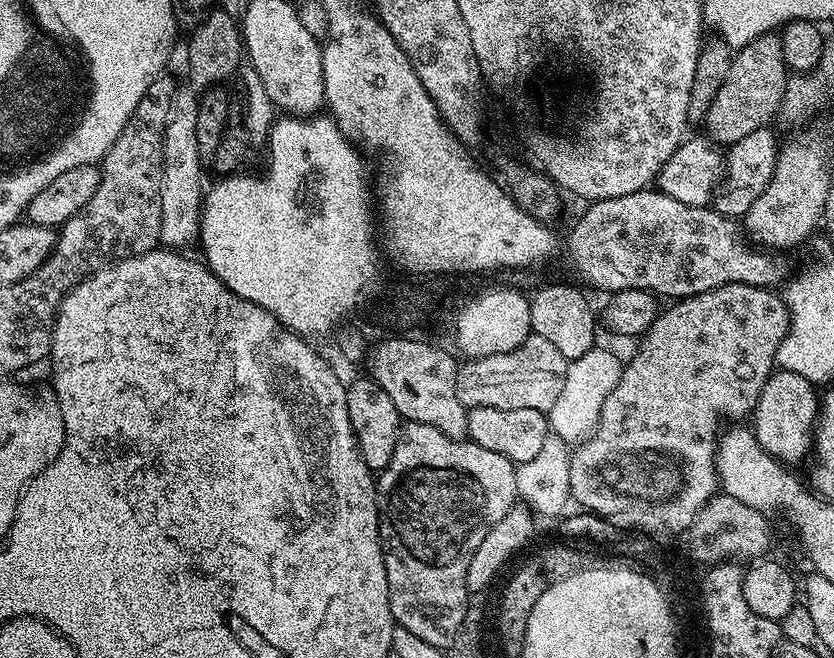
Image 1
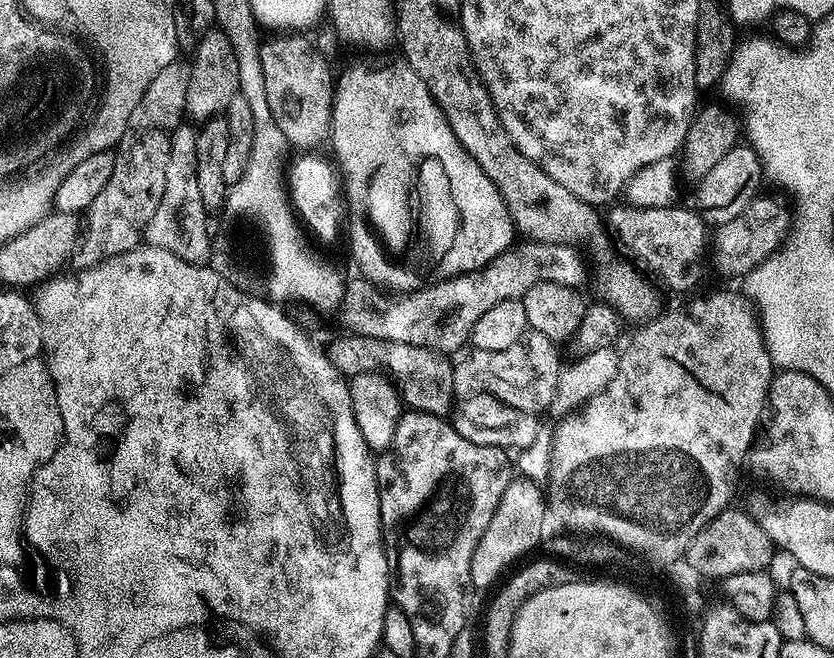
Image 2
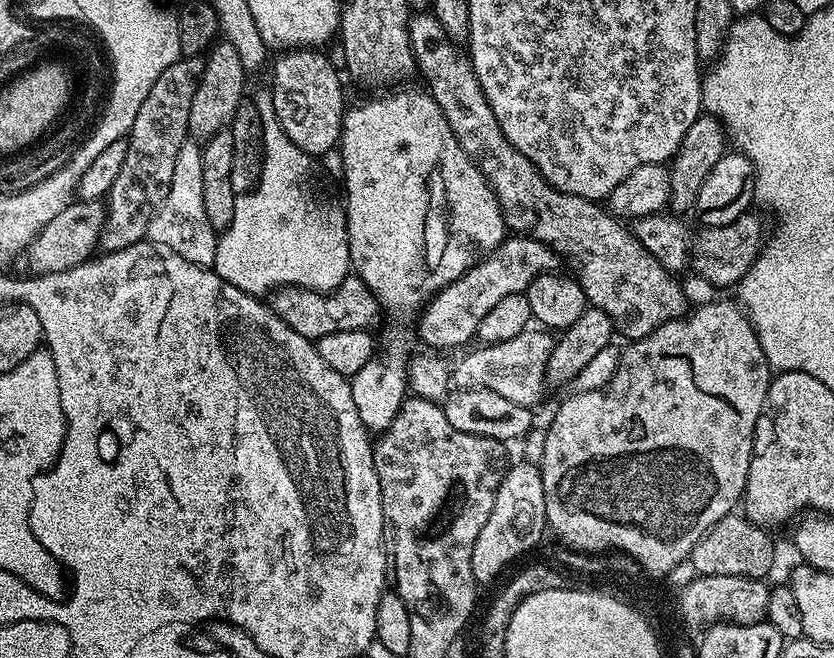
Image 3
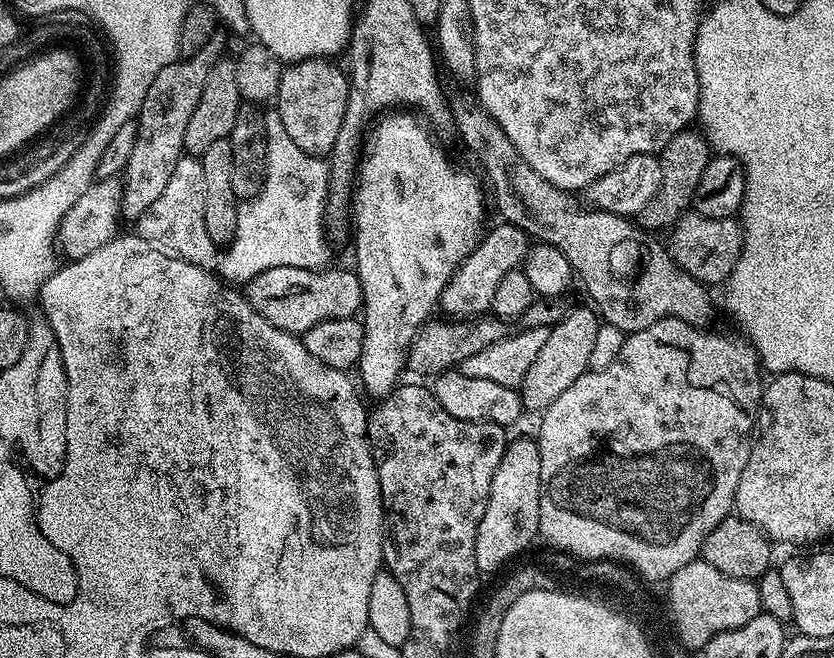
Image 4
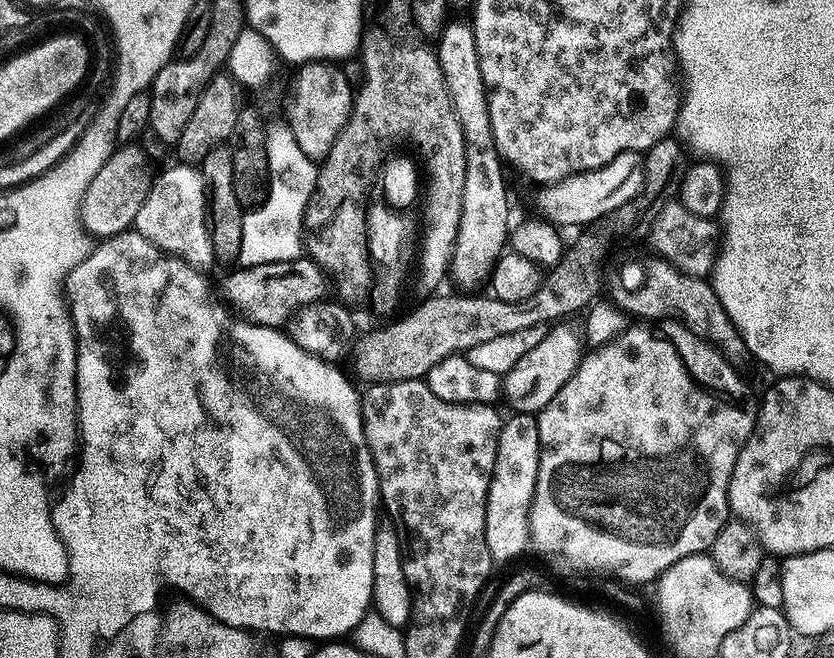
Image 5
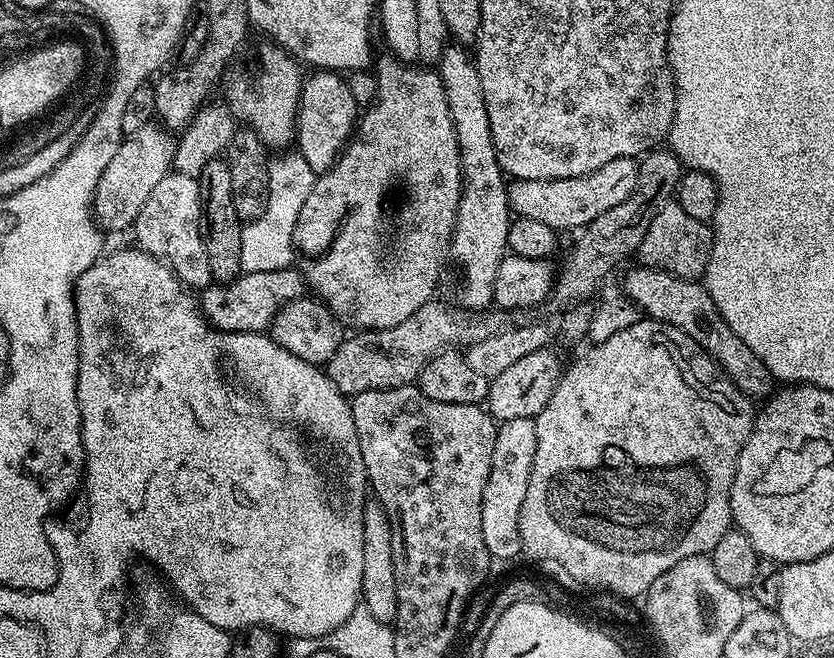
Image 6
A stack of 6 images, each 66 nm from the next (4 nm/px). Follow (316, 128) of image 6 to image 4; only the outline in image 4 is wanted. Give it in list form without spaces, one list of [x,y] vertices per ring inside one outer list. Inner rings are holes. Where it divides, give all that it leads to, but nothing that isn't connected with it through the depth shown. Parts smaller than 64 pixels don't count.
[[[328,58],[319,60],[297,60],[289,63],[283,69],[281,81],[274,99],[274,109],[281,116],[281,120],[290,138],[296,146],[308,156],[327,157],[334,146],[334,138],[338,138],[338,130],[342,130],[342,122],[348,105],[348,77],[336,62]]]

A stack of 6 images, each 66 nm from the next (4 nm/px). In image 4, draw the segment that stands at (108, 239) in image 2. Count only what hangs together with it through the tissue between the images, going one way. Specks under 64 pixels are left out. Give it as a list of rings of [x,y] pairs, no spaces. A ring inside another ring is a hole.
[[[216,31],[198,54],[178,58],[170,66],[158,70],[158,78],[154,78],[150,90],[146,90],[146,102],[142,102],[136,120],[137,141],[122,173],[124,193],[120,215],[125,221],[139,220],[143,212],[158,202],[162,190],[166,190],[166,182],[170,182],[170,174],[174,174],[174,166],[178,166],[181,156],[185,155],[184,139],[190,114],[194,114],[194,106],[198,106],[198,98],[202,98],[202,86],[206,86],[210,70],[225,55],[223,35],[223,31]]]

